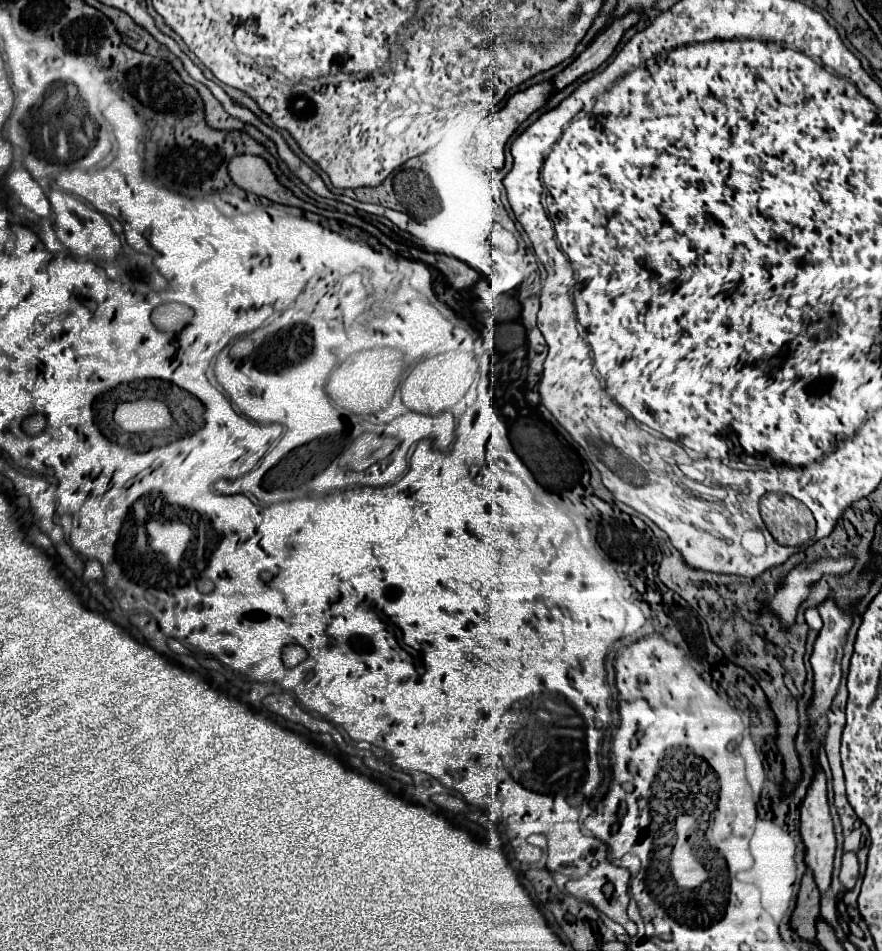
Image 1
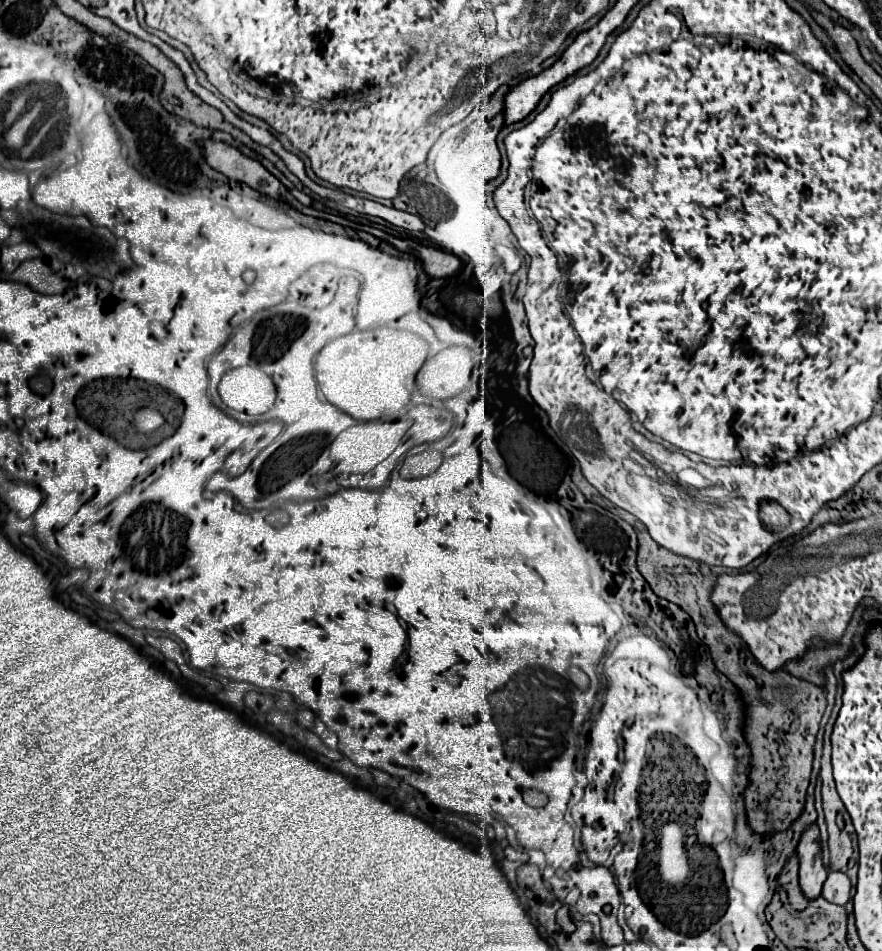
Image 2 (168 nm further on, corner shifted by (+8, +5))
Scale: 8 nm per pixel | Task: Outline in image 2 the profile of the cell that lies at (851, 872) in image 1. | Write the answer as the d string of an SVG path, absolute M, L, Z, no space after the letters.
M830 871L824 889L822 889L822 897L834 905L846 905L850 899L850 881L844 873L836 873Z

